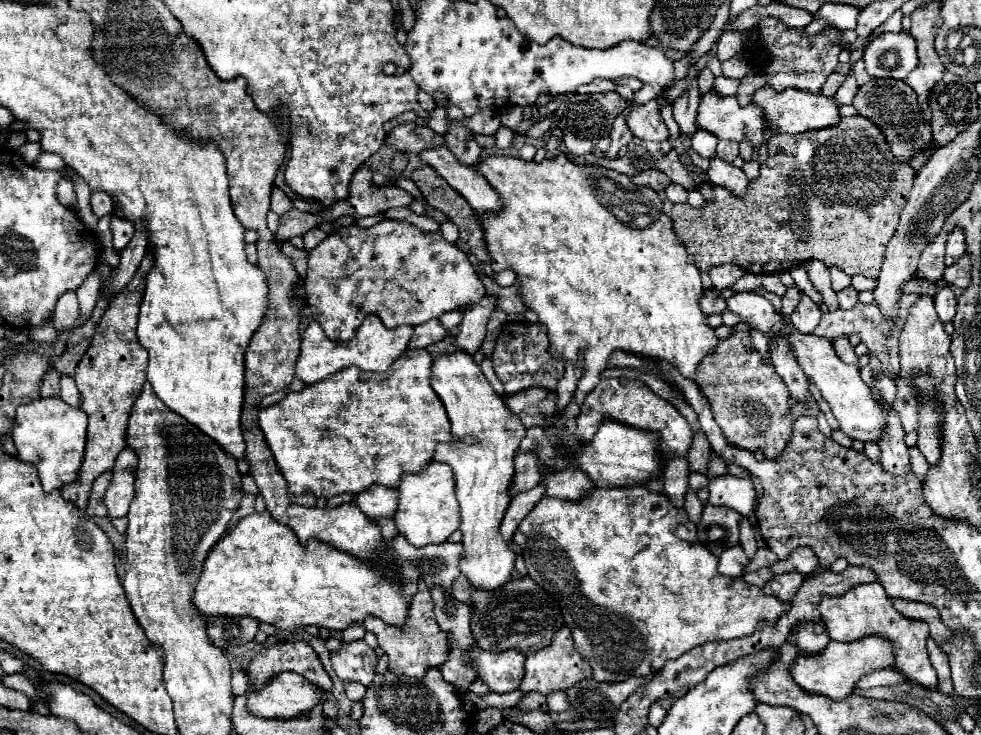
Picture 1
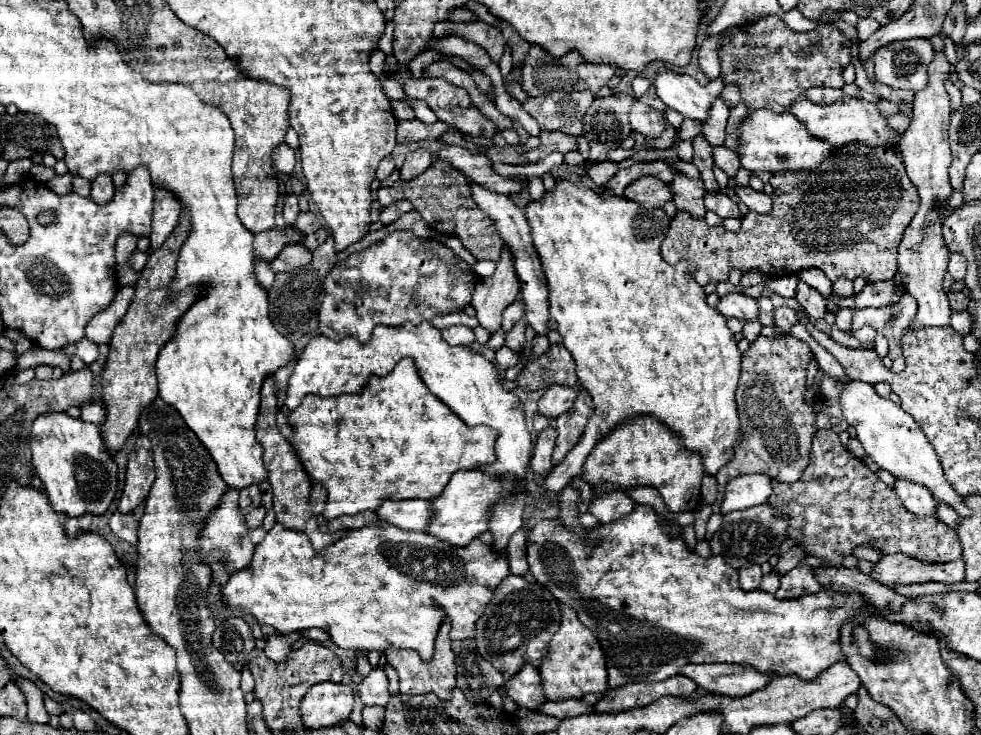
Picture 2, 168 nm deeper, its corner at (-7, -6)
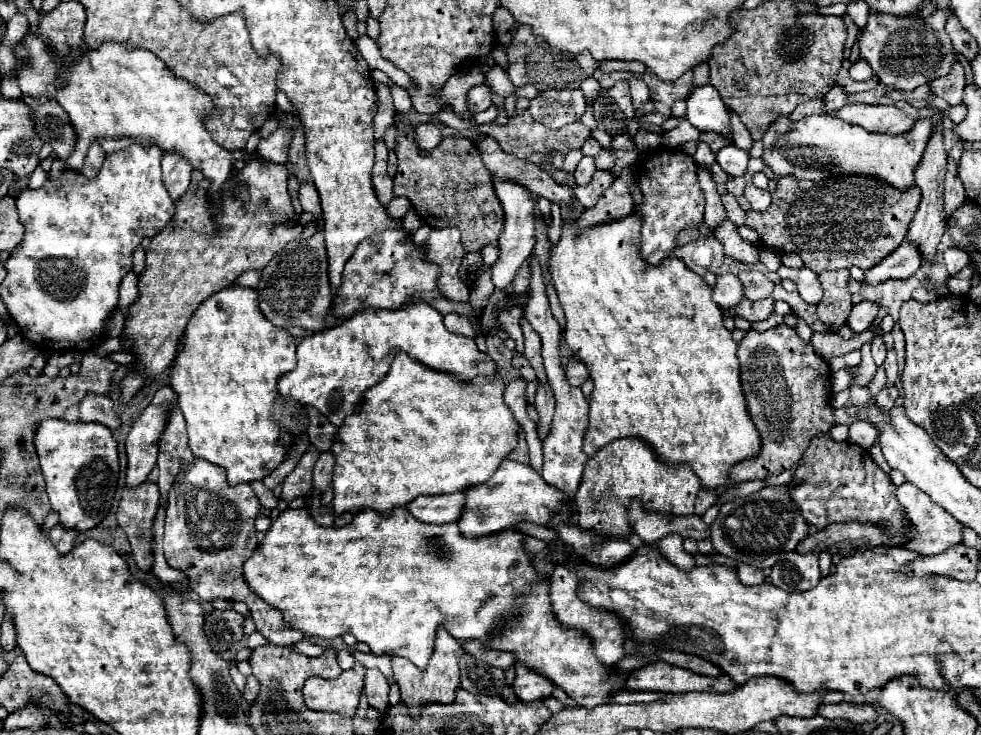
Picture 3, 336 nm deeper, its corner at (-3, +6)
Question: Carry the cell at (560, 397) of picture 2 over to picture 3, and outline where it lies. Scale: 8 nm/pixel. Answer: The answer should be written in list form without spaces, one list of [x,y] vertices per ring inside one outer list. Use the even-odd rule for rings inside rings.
[[[575,356],[569,360],[565,372],[567,372],[569,384],[575,384],[575,386],[581,386],[581,384],[589,378],[589,368],[587,368],[587,364],[585,364],[583,360],[575,358]]]

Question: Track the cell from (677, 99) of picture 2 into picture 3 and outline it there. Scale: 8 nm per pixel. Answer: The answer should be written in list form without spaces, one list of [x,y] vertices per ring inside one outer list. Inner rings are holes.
[[[699,86],[689,94],[687,102],[687,120],[699,128],[701,132],[715,132],[725,136],[729,142],[733,142],[731,124],[729,124],[729,112],[719,98],[719,92],[715,88]]]

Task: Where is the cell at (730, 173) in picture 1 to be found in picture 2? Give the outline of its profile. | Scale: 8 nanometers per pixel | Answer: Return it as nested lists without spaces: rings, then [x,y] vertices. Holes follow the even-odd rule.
[[[735,186],[735,194],[737,200],[743,202],[753,212],[767,214],[771,210],[771,196],[765,192],[757,192],[751,186]]]

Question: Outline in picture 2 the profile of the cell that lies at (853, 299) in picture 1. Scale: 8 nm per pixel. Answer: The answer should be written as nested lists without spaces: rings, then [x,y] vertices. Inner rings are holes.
[[[895,278],[885,280],[885,282],[867,282],[867,286],[859,292],[853,294],[855,308],[863,310],[867,306],[889,306],[897,302],[903,294],[903,288],[895,290]]]

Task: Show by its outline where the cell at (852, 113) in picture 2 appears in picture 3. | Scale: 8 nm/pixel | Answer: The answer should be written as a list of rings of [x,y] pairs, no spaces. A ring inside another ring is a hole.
[[[851,104],[843,106],[839,112],[835,112],[837,118],[843,118],[845,122],[863,126],[867,132],[879,132],[879,134],[907,134],[915,126],[915,118],[907,116],[897,106],[867,106],[867,104]]]

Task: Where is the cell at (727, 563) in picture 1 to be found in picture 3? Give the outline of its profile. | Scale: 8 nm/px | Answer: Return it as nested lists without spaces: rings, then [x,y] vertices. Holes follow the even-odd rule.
[[[747,564],[737,566],[737,576],[739,576],[741,584],[745,584],[745,586],[757,586],[757,584],[763,584],[763,580],[765,580],[763,570],[747,566]]]

